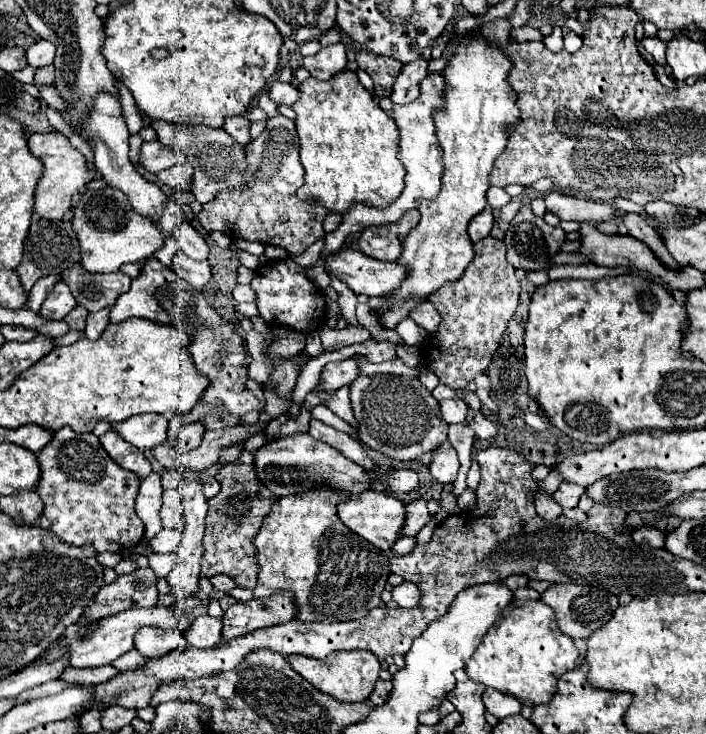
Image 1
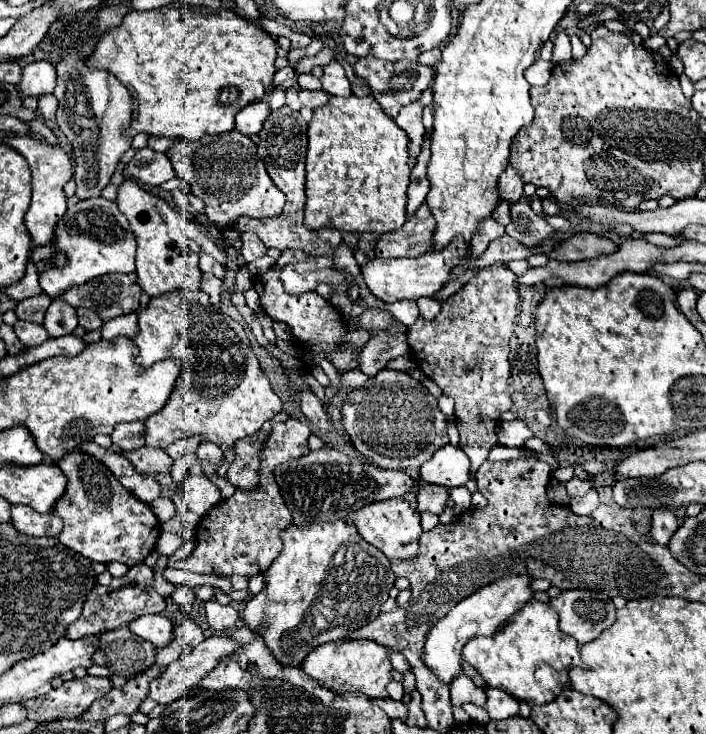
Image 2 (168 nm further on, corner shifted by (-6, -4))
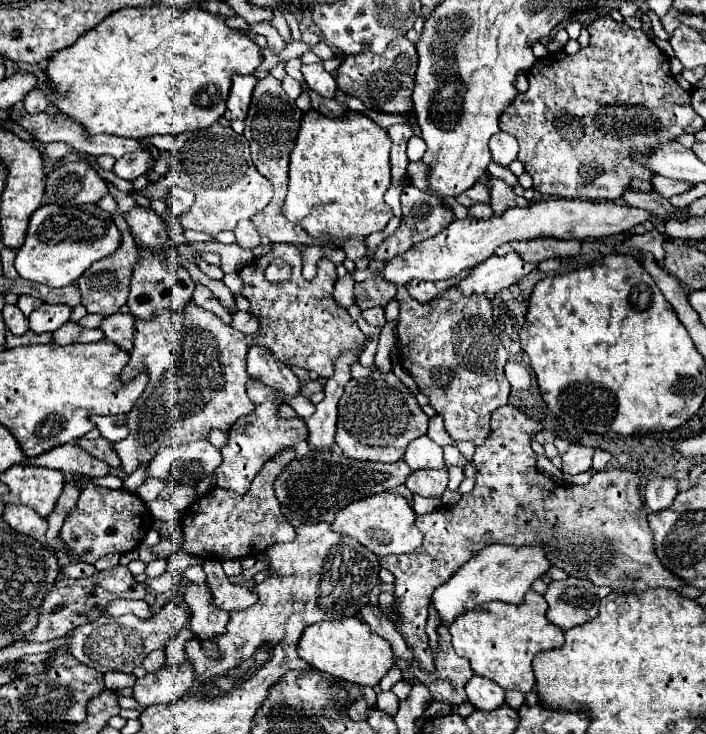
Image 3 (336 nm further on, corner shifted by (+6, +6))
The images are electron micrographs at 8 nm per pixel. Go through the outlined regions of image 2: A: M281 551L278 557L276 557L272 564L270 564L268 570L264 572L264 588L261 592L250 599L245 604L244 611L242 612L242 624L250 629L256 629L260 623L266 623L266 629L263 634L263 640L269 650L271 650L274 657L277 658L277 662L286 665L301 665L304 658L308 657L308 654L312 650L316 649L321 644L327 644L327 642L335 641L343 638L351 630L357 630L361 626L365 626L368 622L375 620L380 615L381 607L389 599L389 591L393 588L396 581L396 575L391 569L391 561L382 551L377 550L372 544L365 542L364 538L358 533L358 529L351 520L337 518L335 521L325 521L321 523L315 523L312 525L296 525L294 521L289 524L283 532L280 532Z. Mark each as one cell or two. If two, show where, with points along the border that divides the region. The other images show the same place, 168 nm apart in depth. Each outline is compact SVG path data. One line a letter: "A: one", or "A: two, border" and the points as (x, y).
A: one

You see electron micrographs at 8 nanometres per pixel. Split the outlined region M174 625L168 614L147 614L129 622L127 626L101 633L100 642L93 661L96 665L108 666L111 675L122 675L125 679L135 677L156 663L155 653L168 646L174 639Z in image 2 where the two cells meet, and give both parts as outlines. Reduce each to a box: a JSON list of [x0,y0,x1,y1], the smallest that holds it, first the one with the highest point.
[[127,614,174,651],[93,626,155,679]]

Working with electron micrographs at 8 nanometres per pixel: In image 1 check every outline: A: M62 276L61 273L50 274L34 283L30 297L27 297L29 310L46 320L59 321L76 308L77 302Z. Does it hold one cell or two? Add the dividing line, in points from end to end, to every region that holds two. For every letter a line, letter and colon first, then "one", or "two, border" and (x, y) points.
A: two, border (62, 281), (59, 280), (45, 296), (37, 313)

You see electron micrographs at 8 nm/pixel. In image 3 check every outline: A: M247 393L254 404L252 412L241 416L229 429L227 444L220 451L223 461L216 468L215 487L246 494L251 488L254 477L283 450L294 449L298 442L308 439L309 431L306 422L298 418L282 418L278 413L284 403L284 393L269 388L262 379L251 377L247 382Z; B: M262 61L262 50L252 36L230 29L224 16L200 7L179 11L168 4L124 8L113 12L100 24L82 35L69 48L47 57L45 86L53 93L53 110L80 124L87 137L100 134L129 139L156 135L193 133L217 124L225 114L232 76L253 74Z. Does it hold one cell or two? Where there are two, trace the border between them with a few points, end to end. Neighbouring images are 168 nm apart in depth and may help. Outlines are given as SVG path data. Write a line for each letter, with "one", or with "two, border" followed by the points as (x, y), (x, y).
A: one
B: one

